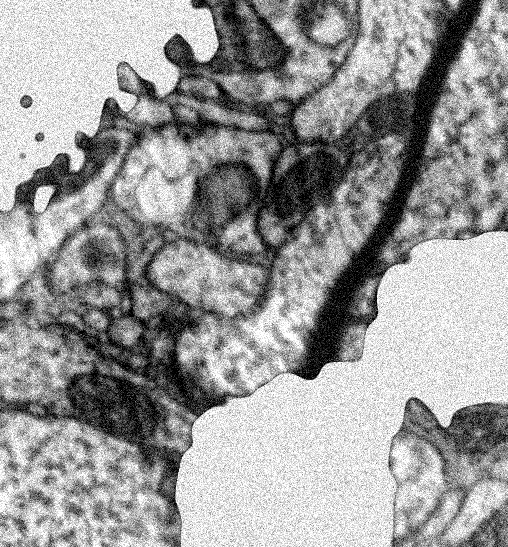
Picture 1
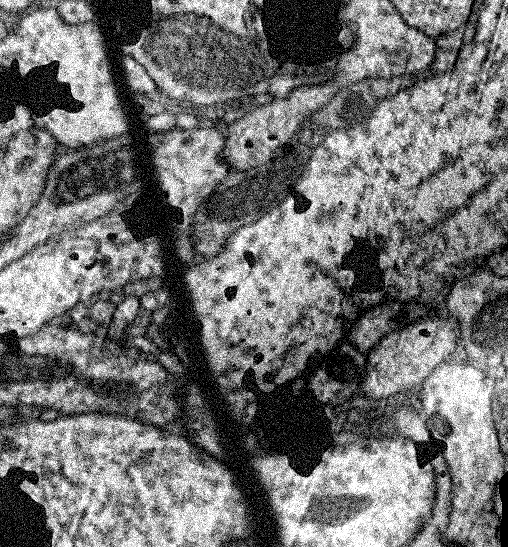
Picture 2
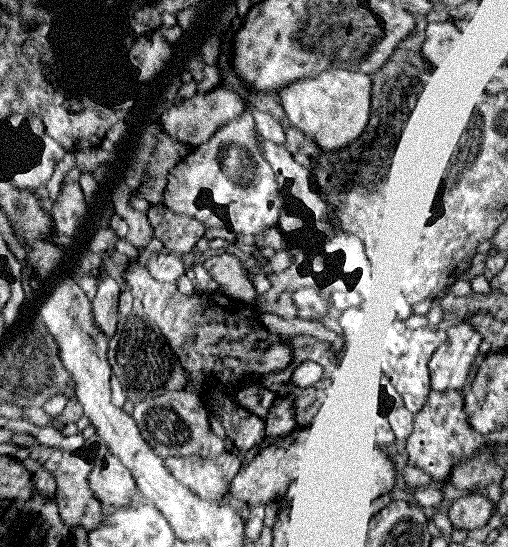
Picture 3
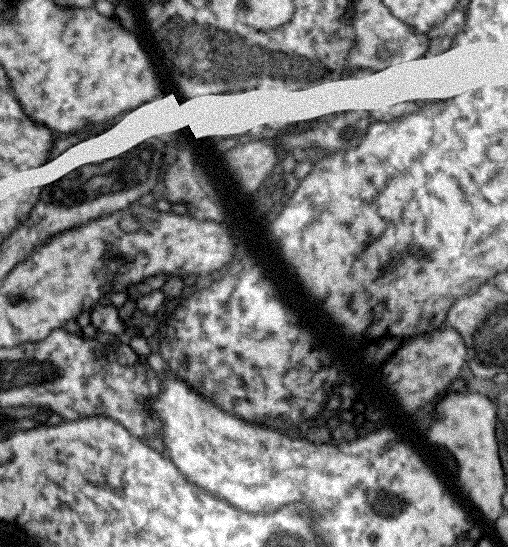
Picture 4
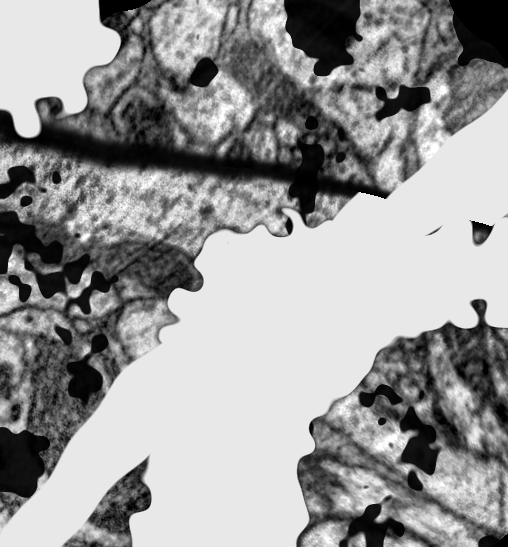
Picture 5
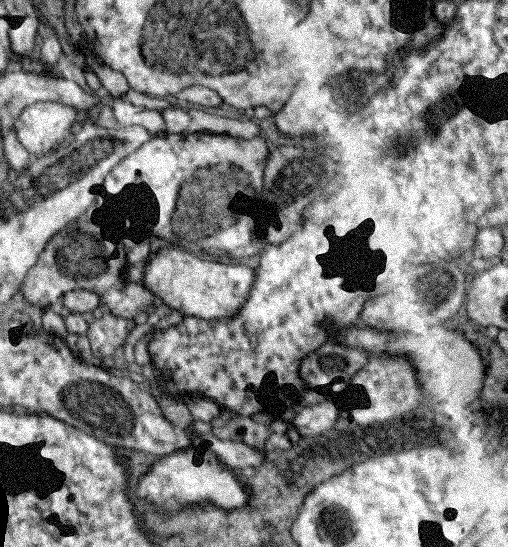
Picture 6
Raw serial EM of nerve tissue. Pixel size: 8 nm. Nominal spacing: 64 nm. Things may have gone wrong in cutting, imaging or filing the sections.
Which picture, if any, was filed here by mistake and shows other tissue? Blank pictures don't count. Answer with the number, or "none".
3

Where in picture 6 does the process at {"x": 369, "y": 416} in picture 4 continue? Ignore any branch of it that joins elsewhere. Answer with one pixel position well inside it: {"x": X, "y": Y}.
{"x": 314, "y": 420}

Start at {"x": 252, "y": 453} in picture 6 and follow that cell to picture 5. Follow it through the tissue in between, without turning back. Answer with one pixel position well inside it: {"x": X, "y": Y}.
{"x": 470, "y": 370}

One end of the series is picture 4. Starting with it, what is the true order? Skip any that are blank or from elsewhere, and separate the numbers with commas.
4, 2, 5, 1, 6

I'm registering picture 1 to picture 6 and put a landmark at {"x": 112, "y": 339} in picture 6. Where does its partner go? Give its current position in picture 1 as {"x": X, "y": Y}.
{"x": 130, "y": 335}

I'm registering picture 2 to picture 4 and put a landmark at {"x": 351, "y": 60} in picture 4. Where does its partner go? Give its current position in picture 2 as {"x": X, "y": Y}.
{"x": 363, "y": 63}

